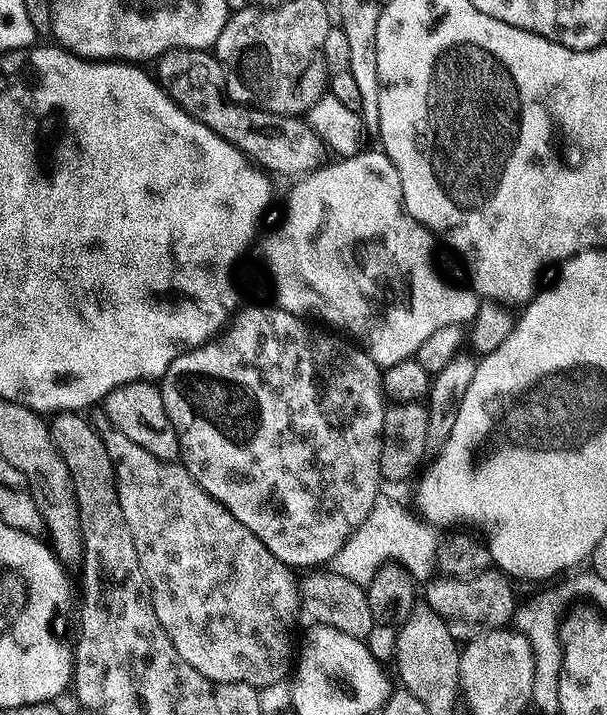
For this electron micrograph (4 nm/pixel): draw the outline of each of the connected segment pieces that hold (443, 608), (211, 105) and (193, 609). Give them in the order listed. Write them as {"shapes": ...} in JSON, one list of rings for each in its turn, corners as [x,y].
{"shapes":[[[[487,570],[467,579],[456,576],[437,575],[427,581],[422,596],[428,605],[446,622],[450,634],[458,642],[467,642],[490,630],[507,628],[513,623],[518,599],[512,593],[513,581],[499,570]]],[[[172,48],[161,54],[154,67],[160,87],[179,108],[202,122],[204,128],[214,130],[214,134],[226,138],[226,142],[233,144],[265,173],[277,172],[280,176],[299,178],[307,176],[316,168],[324,167],[329,159],[330,149],[310,127],[307,119],[274,114],[265,108],[230,100],[224,65],[211,51],[202,48]]],[[[103,414],[93,415],[91,422],[112,459],[112,465],[116,471],[118,502],[122,506],[126,526],[130,526],[130,538],[134,542],[134,550],[138,550],[138,562],[142,566],[144,581],[148,583],[148,593],[152,596],[154,614],[158,614],[158,622],[162,630],[166,630],[170,642],[174,642],[174,650],[178,650],[178,654],[182,654],[182,658],[190,662],[190,666],[194,666],[198,674],[202,674],[208,680],[213,680],[215,684],[249,684],[251,688],[265,690],[264,688],[278,683],[279,680],[287,681],[294,668],[294,641],[298,636],[296,623],[302,620],[297,573],[278,558],[274,558],[274,554],[270,554],[270,550],[262,546],[259,538],[250,530],[246,530],[246,526],[242,526],[242,522],[238,522],[234,514],[230,514],[230,510],[226,510],[214,497],[206,494],[206,490],[202,490],[202,486],[198,486],[190,473],[185,470],[183,463],[160,460],[154,454],[150,454],[150,450],[142,450],[138,442],[130,442],[130,438],[118,432],[115,426],[108,421],[108,417]]]]}

